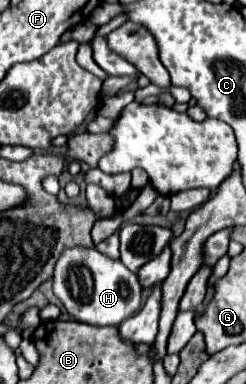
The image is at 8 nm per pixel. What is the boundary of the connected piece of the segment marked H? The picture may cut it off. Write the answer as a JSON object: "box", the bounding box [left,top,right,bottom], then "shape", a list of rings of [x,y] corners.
{"box":[52,247,140,325],"shape":[[[70,247],[60,253],[54,275],[52,291],[62,301],[66,311],[74,319],[90,325],[120,325],[124,319],[140,309],[140,287],[136,287],[136,275],[122,265],[120,259],[102,255],[96,247]]]}

